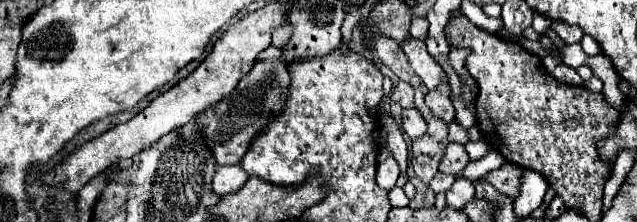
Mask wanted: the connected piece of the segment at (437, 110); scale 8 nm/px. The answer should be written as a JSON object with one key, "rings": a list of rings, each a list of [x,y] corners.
{"rings":[[[438,86],[434,92],[426,94],[426,106],[432,110],[432,114],[444,122],[454,120],[454,106],[450,102],[450,86]]]}

